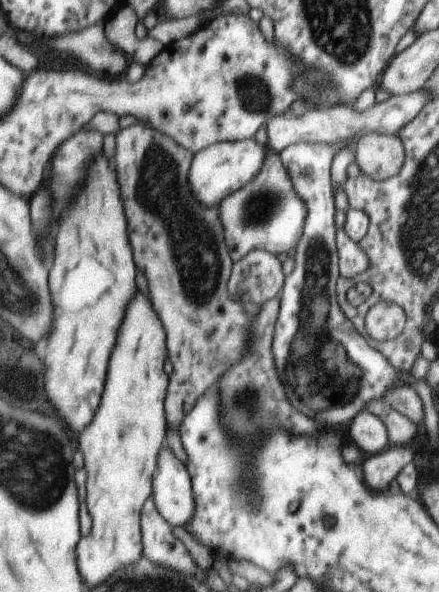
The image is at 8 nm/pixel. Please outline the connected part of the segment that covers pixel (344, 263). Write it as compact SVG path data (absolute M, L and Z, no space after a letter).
M344 228L335 230L337 253L339 256L339 276L354 279L368 268L368 256L358 248Z

